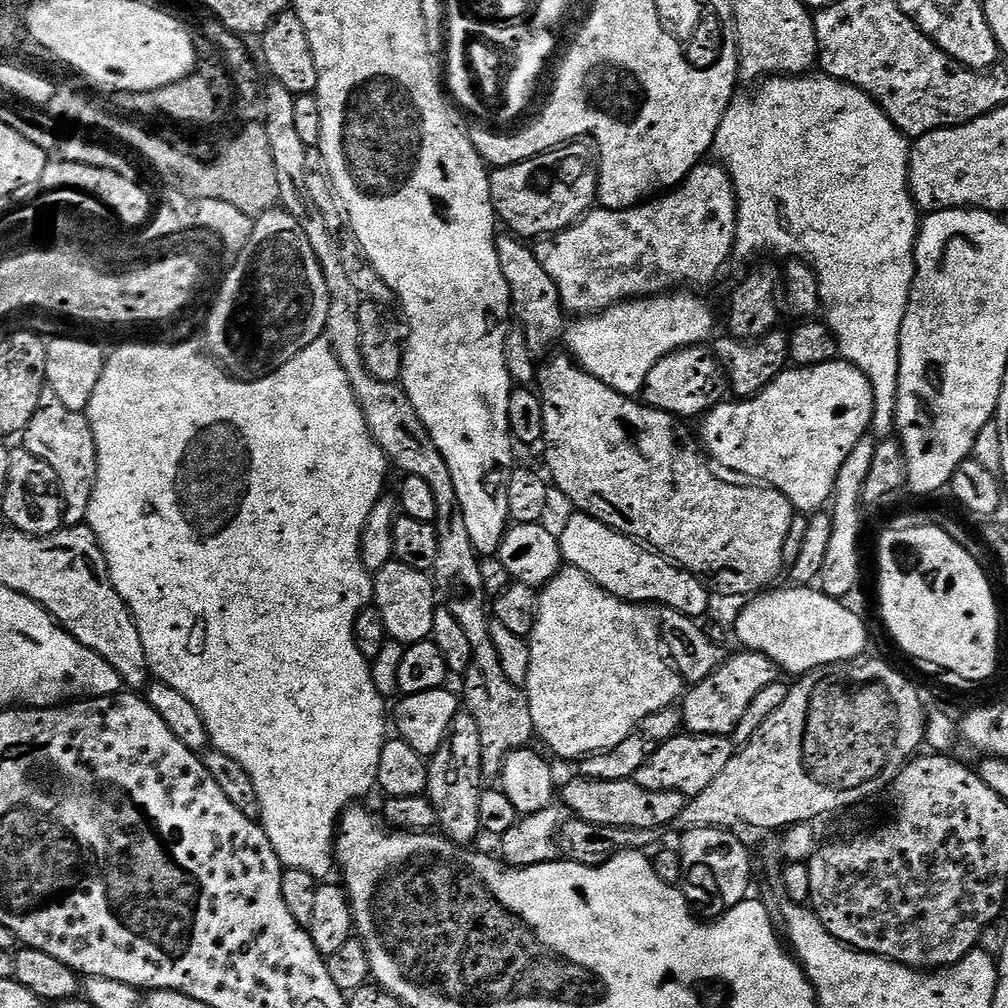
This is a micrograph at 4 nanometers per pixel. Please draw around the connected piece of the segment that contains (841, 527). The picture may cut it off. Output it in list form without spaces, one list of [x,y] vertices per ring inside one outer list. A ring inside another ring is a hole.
[[[865,438],[850,450],[846,462],[842,462],[842,470],[838,470],[836,491],[830,504],[832,529],[830,530],[830,546],[826,549],[826,562],[822,562],[822,570],[818,588],[828,596],[841,598],[858,588],[860,583],[860,508],[864,495],[866,474],[870,474],[870,462],[874,462],[874,450],[877,441]]]

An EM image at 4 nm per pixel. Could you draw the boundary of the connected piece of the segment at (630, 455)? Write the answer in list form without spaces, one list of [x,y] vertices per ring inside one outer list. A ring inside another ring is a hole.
[[[549,355],[543,361],[545,364],[541,363],[538,368],[538,395],[542,402],[542,418],[544,419],[542,448],[545,448],[544,460],[548,463],[549,473],[547,472],[547,475],[554,485],[555,491],[557,488],[573,504],[573,509],[576,512],[584,512],[588,516],[592,516],[598,522],[618,530],[622,535],[640,541],[641,544],[651,548],[653,552],[658,552],[672,563],[685,568],[687,572],[693,572],[695,576],[699,576],[708,585],[713,593],[721,592],[724,596],[744,596],[743,598],[748,598],[753,594],[765,591],[769,586],[775,585],[777,583],[777,581],[775,582],[776,575],[779,574],[780,568],[785,567],[786,534],[790,534],[790,526],[794,515],[792,503],[777,488],[771,486],[761,486],[756,482],[731,484],[728,480],[719,480],[712,473],[713,465],[706,459],[701,445],[695,439],[692,441],[688,437],[687,430],[680,425],[683,423],[677,417],[657,408],[650,408],[639,399],[618,394],[618,390],[606,386],[606,382],[594,378],[594,374],[590,374],[585,368],[580,367],[571,355],[556,355]]]

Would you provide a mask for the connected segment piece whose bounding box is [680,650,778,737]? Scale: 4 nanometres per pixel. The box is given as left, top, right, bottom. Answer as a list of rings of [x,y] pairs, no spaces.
[[[740,650],[737,656],[729,655],[710,678],[691,685],[684,696],[684,704],[680,708],[680,719],[685,733],[693,736],[726,736],[742,722],[742,714],[746,714],[746,706],[754,702],[754,698],[765,686],[770,686],[778,678],[778,667],[770,658],[762,653]]]

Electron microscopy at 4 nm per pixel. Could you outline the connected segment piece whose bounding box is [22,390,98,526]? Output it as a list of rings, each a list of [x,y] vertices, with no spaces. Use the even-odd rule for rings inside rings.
[[[44,391],[34,418],[30,418],[28,427],[22,433],[23,447],[30,454],[50,462],[54,474],[58,474],[60,494],[64,498],[64,524],[83,524],[88,518],[90,498],[94,494],[94,482],[98,470],[98,454],[94,442],[94,430],[87,415],[68,409],[58,394]]]

